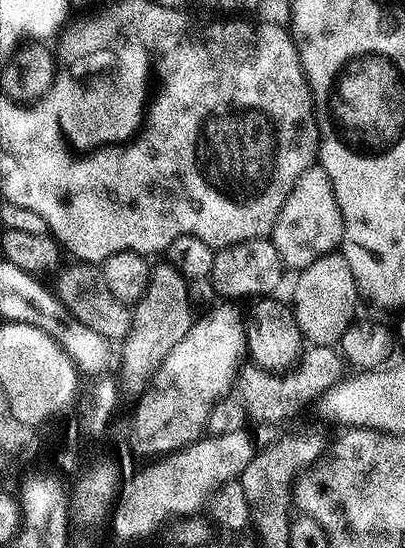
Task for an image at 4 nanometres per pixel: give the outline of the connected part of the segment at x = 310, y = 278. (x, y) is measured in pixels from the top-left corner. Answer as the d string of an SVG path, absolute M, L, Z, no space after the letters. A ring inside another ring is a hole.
M336 252L313 260L303 270L298 271L295 282L295 319L301 328L304 339L313 346L334 347L341 340L345 328L356 321L355 309L361 295L359 285L353 280L353 268L344 260L342 253Z

